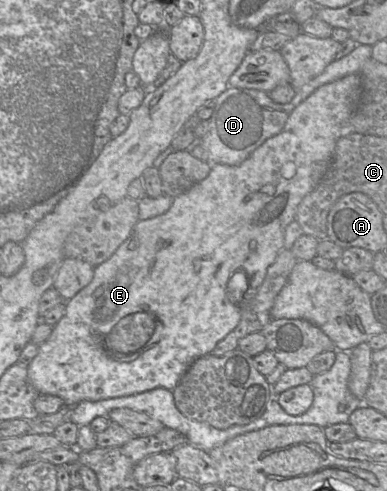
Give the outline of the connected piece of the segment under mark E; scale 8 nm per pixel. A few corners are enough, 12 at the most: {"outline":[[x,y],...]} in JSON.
{"outline":[[357,73],[140,220],[27,367],[173,390],[238,325],[353,133]]}

